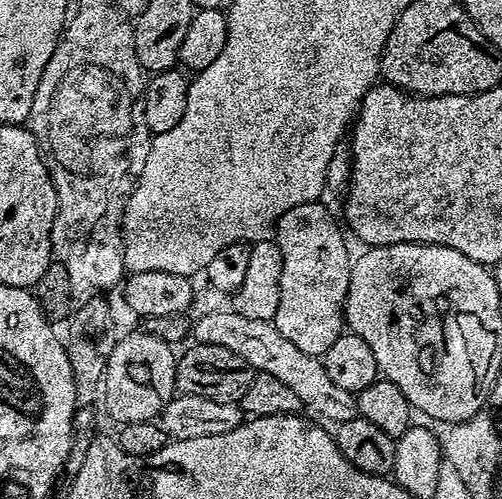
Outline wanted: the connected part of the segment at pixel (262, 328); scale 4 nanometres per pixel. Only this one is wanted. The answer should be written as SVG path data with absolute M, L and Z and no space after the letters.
M233 308L214 310L204 315L198 323L193 323L192 338L197 344L216 344L220 348L228 348L228 352L236 352L240 360L248 360L250 367L257 373L276 376L276 380L292 388L292 392L300 396L303 407L307 411L310 409L309 413L323 423L337 424L359 417L357 397L339 388L329 378L328 372L324 372L319 359L308 356L308 352L300 352L296 344L284 340L273 322L248 320L248 316L240 316Z

